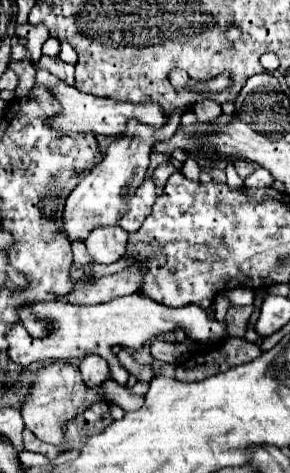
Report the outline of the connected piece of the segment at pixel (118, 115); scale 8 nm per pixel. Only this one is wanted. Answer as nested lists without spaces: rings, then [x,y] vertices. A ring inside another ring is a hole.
[[[37,70],[37,84],[47,84],[47,88],[51,88],[51,92],[55,92],[55,96],[59,96],[59,102],[63,104],[63,116],[55,116],[55,120],[51,120],[51,126],[59,128],[61,132],[93,132],[93,134],[101,134],[101,136],[123,136],[127,132],[125,130],[127,120],[131,120],[131,118],[141,124],[153,126],[153,128],[161,128],[167,124],[165,110],[153,102],[133,104],[133,102],[117,102],[111,98],[83,94],[77,88],[61,82],[49,70]]]

